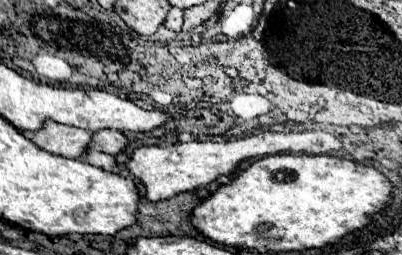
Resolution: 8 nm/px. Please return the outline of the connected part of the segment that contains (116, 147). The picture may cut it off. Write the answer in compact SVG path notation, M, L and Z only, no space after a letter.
M101 130L101 132L93 134L93 142L91 142L89 148L117 156L127 146L129 146L129 138L123 132L117 132L117 130Z

